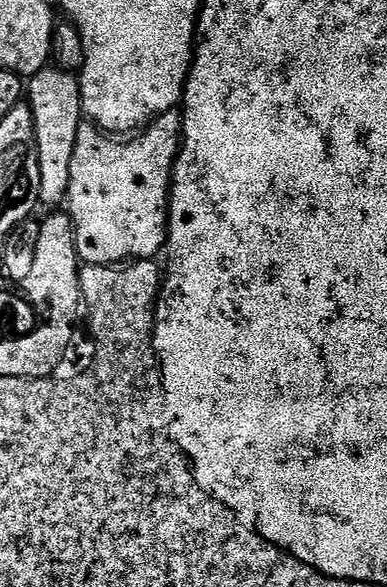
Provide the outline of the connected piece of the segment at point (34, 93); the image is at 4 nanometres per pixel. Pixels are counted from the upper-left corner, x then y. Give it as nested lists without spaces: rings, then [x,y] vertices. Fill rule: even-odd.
[[[48,66],[30,77],[25,88],[25,96],[33,114],[37,154],[41,166],[39,199],[44,205],[62,205],[70,186],[70,167],[73,163],[79,124],[85,116],[83,96],[79,93],[79,81],[70,71],[59,66]]]

